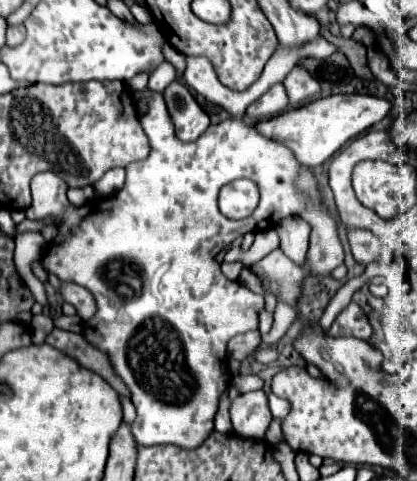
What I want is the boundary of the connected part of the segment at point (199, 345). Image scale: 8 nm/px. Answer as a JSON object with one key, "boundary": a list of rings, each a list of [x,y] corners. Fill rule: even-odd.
{"boundary":[[[319,37],[319,39],[315,39],[313,43],[309,43],[309,45],[301,47],[301,49],[293,49],[293,51],[291,51],[291,49],[285,51],[285,47],[279,45],[277,51],[273,53],[273,57],[269,59],[269,63],[265,65],[265,69],[263,69],[261,77],[257,79],[257,83],[253,83],[253,87],[249,87],[249,89],[243,91],[243,93],[229,91],[225,85],[221,85],[219,79],[217,79],[217,74],[215,69],[213,69],[213,65],[209,63],[209,59],[203,59],[203,57],[185,57],[187,67],[184,72],[184,82],[186,85],[205,97],[207,101],[211,101],[211,103],[223,107],[223,109],[231,115],[229,119],[221,121],[219,125],[211,125],[197,141],[193,141],[193,143],[183,143],[183,141],[179,141],[179,139],[175,137],[173,121],[171,121],[171,117],[169,117],[169,111],[167,111],[167,107],[165,107],[163,97],[159,97],[159,93],[153,93],[153,91],[147,89],[147,91],[135,93],[135,99],[151,97],[151,101],[149,101],[149,111],[141,117],[143,131],[145,131],[145,135],[149,137],[149,143],[151,143],[151,155],[149,155],[147,159],[137,161],[137,163],[131,163],[131,165],[127,167],[127,181],[125,181],[125,187],[123,187],[121,191],[117,191],[117,193],[111,195],[111,197],[91,199],[91,201],[105,201],[105,203],[87,203],[87,205],[83,205],[83,207],[75,207],[75,205],[71,205],[71,203],[67,201],[67,197],[65,197],[65,187],[67,187],[67,183],[65,183],[61,177],[53,175],[53,173],[37,173],[37,175],[33,177],[33,181],[31,181],[33,203],[31,203],[31,207],[27,209],[27,219],[61,217],[59,233],[57,233],[57,237],[53,239],[53,243],[47,247],[47,251],[45,251],[45,255],[43,255],[43,259],[41,259],[41,261],[43,261],[43,267],[45,267],[45,271],[55,273],[61,281],[73,281],[73,283],[77,283],[77,285],[87,287],[87,289],[93,293],[95,303],[97,303],[97,315],[93,315],[93,319],[89,319],[89,321],[83,323],[81,335],[83,335],[93,347],[97,347],[99,351],[107,353],[107,357],[109,357],[109,361],[111,361],[111,367],[113,367],[115,375],[119,375],[119,377],[123,379],[123,383],[129,387],[129,391],[131,391],[131,401],[133,401],[133,405],[135,405],[135,409],[137,409],[137,419],[133,421],[133,435],[135,435],[135,439],[137,439],[139,445],[173,443],[173,445],[179,445],[179,447],[185,447],[185,449],[187,449],[187,447],[199,447],[199,445],[201,445],[201,439],[205,439],[205,437],[213,431],[213,417],[215,417],[215,413],[217,413],[219,395],[229,387],[229,369],[227,369],[227,353],[225,353],[227,341],[229,341],[231,337],[235,337],[237,333],[245,333],[245,331],[257,329],[257,325],[259,325],[257,315],[259,315],[259,311],[261,311],[261,307],[263,307],[263,303],[265,303],[261,295],[255,295],[255,293],[251,293],[249,289],[245,289],[243,285],[239,285],[237,281],[227,279],[227,277],[221,273],[221,267],[219,267],[219,263],[217,263],[215,257],[217,257],[221,251],[225,251],[237,237],[241,237],[241,235],[245,235],[245,233],[251,233],[251,231],[257,233],[257,231],[275,227],[283,217],[299,215],[299,213],[303,211],[301,195],[297,193],[297,189],[295,189],[295,185],[293,185],[293,181],[295,181],[297,171],[299,171],[301,165],[297,163],[297,159],[293,157],[293,153],[291,153],[285,145],[275,143],[275,141],[263,137],[253,125],[247,125],[247,123],[243,121],[243,115],[245,115],[245,109],[247,109],[251,103],[255,103],[265,91],[269,91],[269,87],[273,87],[275,83],[281,83],[281,81],[285,79],[285,75],[295,67],[297,59],[301,59],[301,57],[325,59],[325,57],[337,53],[337,51],[339,51],[339,49],[337,49],[333,43],[329,43],[325,37]],[[241,177],[253,179],[253,181],[257,183],[259,193],[261,193],[261,201],[259,201],[257,209],[253,211],[253,215],[249,215],[247,219],[235,221],[235,219],[225,217],[225,215],[219,211],[219,207],[217,207],[217,197],[219,197],[219,189],[221,189],[223,185],[227,185],[227,183],[231,183],[231,181],[235,181],[235,179],[241,179]]]}

